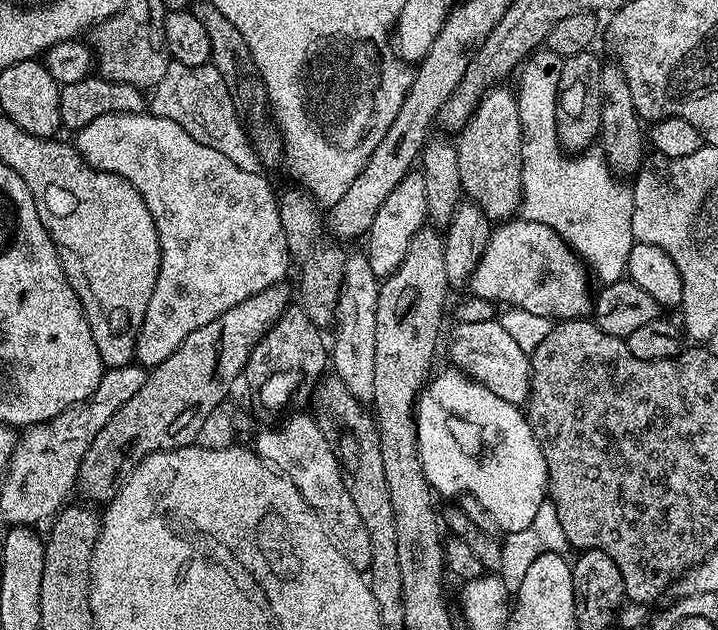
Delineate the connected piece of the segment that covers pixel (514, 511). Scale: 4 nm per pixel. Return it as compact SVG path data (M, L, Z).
M455 366L438 372L420 389L420 395L416 398L416 437L426 482L437 497L457 498L468 493L478 498L498 522L501 533L525 530L533 522L538 508L546 501L548 491L546 462L526 422L525 413L515 404L502 402L498 394L486 390L486 386L465 376Z

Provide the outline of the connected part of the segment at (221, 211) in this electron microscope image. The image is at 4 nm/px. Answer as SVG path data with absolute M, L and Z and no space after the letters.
M148 110L134 114L102 114L102 118L94 118L94 122L79 128L75 136L74 146L91 168L126 178L126 182L142 194L146 210L150 210L158 230L158 282L154 294L150 294L150 306L136 343L136 360L145 369L151 370L166 362L198 326L214 322L218 314L226 314L226 310L238 306L238 302L246 302L246 298L285 279L290 257L282 230L280 202L264 174L234 166L226 154L218 154L218 150L194 142L178 122L154 116Z

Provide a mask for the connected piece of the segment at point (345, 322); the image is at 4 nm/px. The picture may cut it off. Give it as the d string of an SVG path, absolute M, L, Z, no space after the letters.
M349 255L345 259L344 277L340 287L340 297L336 303L336 318L334 329L336 337L330 340L330 368L338 378L346 385L346 390L354 394L354 398L370 402L374 398L374 326L378 326L378 294L381 281L370 270L370 262L367 255Z

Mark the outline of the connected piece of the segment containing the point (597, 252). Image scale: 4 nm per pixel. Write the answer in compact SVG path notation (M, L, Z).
M537 50L524 61L518 72L520 88L518 87L516 101L520 111L520 129L524 132L522 194L518 212L523 219L550 226L550 230L558 233L572 247L572 251L590 269L591 275L595 279L596 276L600 279L601 285L613 284L615 280L625 279L630 250L634 243L632 189L627 183L624 185L620 181L623 179L614 171L613 165L609 163L603 151L589 150L579 154L569 154L561 148L556 129L556 96L563 65L564 57L547 50Z

